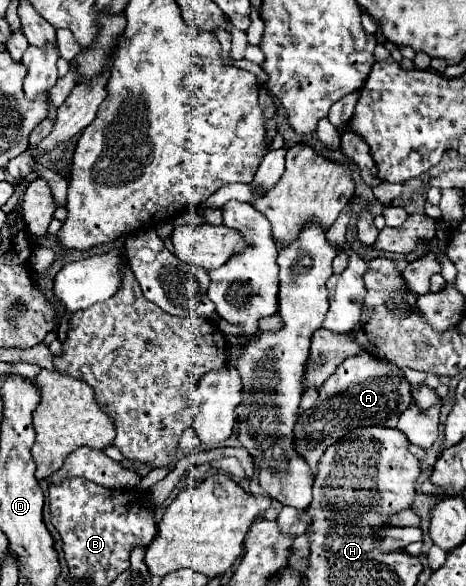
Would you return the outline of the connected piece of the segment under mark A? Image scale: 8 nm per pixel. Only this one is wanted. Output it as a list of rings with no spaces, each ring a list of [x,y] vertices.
[[[367,351],[347,357],[321,385],[315,407],[307,409],[295,423],[295,451],[307,461],[311,475],[315,477],[317,461],[329,445],[333,445],[337,439],[357,427],[397,427],[399,415],[411,405],[411,401],[411,383],[403,375],[399,375],[397,367],[369,355]]]

